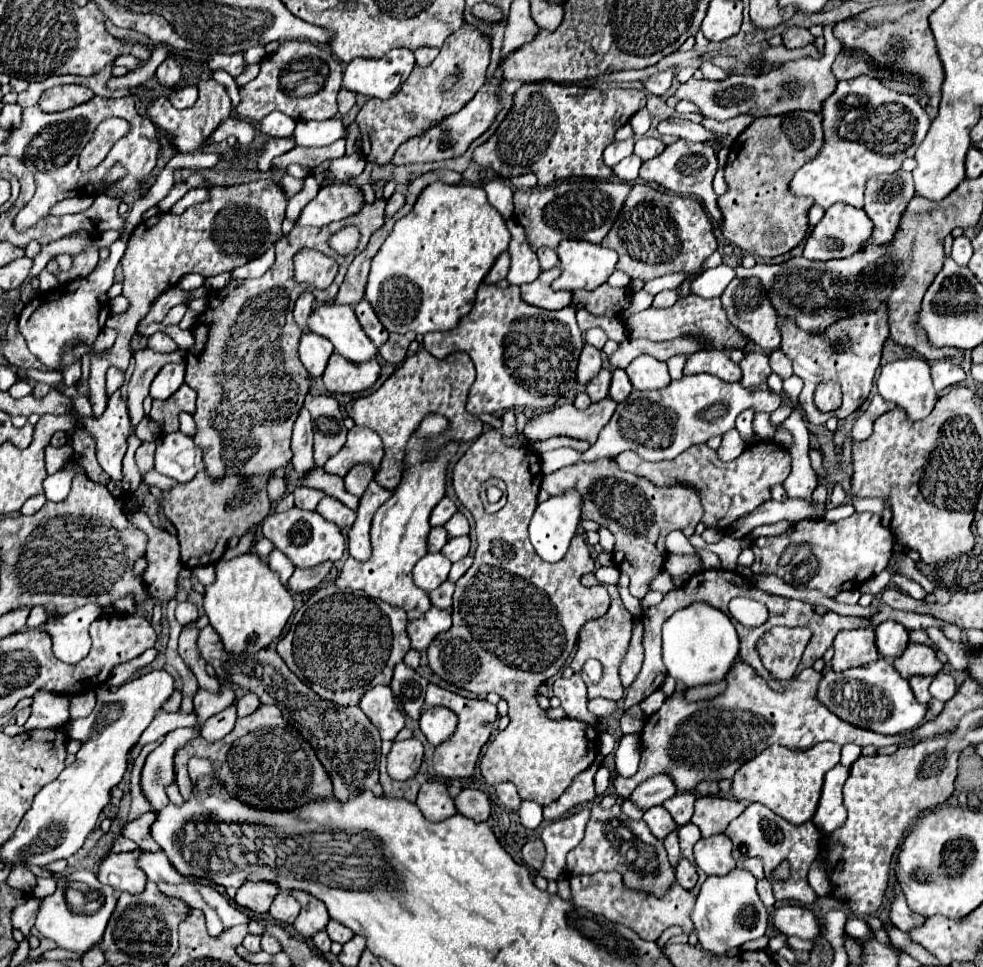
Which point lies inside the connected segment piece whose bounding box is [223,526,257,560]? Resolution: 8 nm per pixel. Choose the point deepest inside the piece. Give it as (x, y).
(245, 543)

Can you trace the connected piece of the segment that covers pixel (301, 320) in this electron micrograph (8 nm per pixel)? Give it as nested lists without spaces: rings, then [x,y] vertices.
[[[302,292],[296,300],[296,306],[294,306],[294,320],[298,326],[302,326],[304,332],[308,332],[308,326],[306,326],[306,318],[310,316],[310,310],[312,310],[312,302],[314,302],[314,296],[312,292]]]

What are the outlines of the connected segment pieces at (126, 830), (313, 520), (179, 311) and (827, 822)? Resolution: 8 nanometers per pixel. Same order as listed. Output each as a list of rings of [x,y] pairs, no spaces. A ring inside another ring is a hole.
[[[146,812],[128,824],[122,826],[122,836],[134,840],[140,850],[160,850],[156,842],[150,838],[150,822],[154,820],[154,812]]]
[[[290,508],[288,512],[282,512],[282,514],[274,512],[262,522],[262,534],[282,554],[286,554],[292,560],[292,564],[298,568],[312,568],[312,566],[318,566],[326,560],[336,562],[342,558],[344,548],[346,548],[346,538],[338,530],[338,526],[324,520],[318,512],[310,512],[310,510]]]
[[[184,304],[174,306],[174,308],[172,308],[172,310],[166,314],[164,324],[166,324],[166,326],[170,326],[170,324],[180,324],[180,320],[184,318],[184,312],[186,312],[186,306],[184,306]]]
[[[840,763],[826,774],[820,804],[818,804],[818,810],[812,818],[812,822],[822,832],[834,832],[836,828],[844,826],[844,822],[846,822],[842,789],[848,776],[849,769]]]

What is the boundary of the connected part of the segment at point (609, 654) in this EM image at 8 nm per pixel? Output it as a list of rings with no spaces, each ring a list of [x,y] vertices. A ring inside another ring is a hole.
[[[606,584],[606,590],[608,590],[608,594],[612,598],[610,610],[602,618],[598,618],[596,622],[588,622],[586,626],[582,626],[580,638],[578,638],[578,650],[576,650],[576,654],[574,654],[572,662],[570,662],[570,668],[576,670],[584,678],[584,682],[588,686],[588,698],[602,696],[602,698],[608,698],[608,700],[616,700],[618,702],[624,696],[624,688],[622,688],[620,676],[618,676],[618,666],[622,662],[624,652],[628,650],[628,642],[630,642],[630,634],[632,634],[632,614],[624,608],[624,604],[622,604],[622,600],[618,596],[616,586],[608,586]],[[588,658],[598,658],[602,662],[604,674],[602,674],[602,680],[596,682],[596,684],[590,682],[588,676],[586,676],[586,672],[582,670],[582,666],[584,666],[584,662]]]

